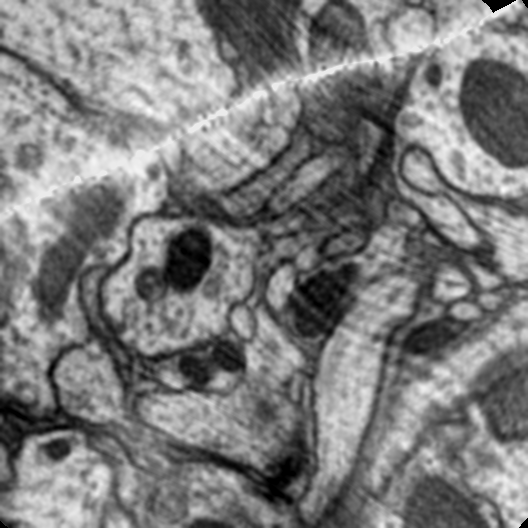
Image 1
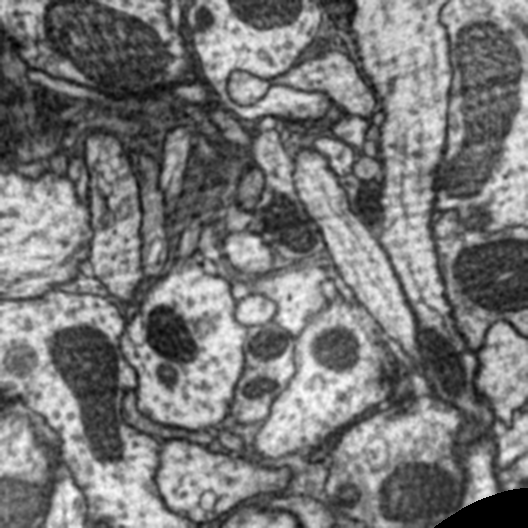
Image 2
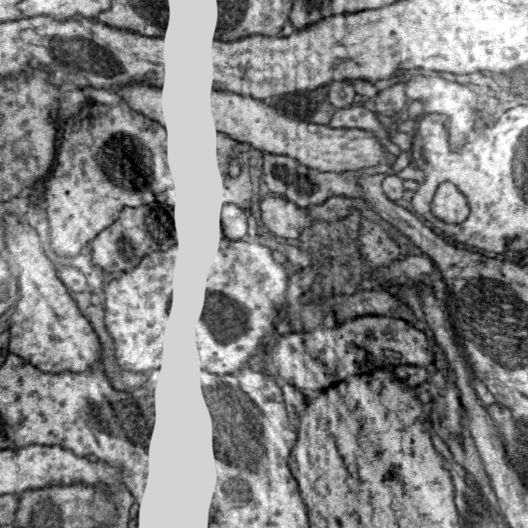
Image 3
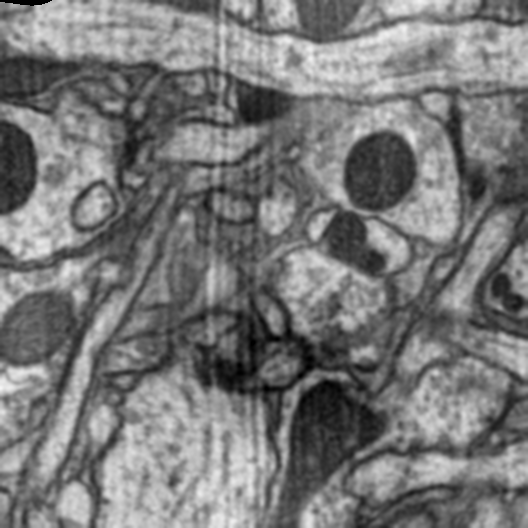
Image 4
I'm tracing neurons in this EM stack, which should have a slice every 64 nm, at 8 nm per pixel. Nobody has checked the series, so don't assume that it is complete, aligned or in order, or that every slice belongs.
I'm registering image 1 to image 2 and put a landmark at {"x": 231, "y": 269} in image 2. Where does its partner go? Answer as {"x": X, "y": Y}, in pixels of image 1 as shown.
{"x": 263, "y": 284}

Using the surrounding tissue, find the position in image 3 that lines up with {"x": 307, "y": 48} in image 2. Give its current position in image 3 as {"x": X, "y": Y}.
{"x": 489, "y": 125}

